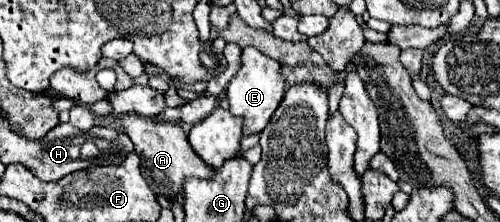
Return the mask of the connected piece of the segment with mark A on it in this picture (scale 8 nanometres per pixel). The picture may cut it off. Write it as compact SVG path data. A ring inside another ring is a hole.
M136 113L124 115L120 117L126 135L132 139L134 149L140 157L140 169L142 175L146 179L146 183L152 187L152 191L158 197L166 197L170 201L176 201L180 205L184 205L184 183L188 177L200 177L200 179L208 179L208 175L214 173L214 167L208 167L208 163L204 163L190 147L186 131L176 125L176 123L168 123L168 121L158 121L158 119L148 119L148 117L140 117Z

